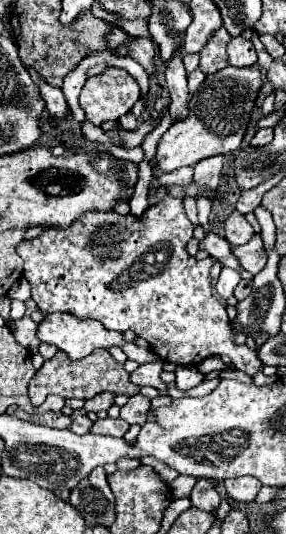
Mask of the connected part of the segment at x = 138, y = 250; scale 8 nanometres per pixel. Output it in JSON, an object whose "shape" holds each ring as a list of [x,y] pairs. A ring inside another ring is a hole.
{"shape":[[[163,197],[157,205],[147,207],[141,219],[119,213],[87,213],[67,229],[47,229],[31,241],[21,241],[17,253],[25,263],[25,279],[31,285],[31,299],[37,307],[49,315],[55,311],[73,313],[101,321],[113,331],[135,331],[141,339],[151,343],[151,349],[161,361],[175,365],[199,365],[211,355],[227,355],[233,367],[255,375],[263,365],[259,357],[247,345],[233,341],[233,325],[227,317],[225,305],[213,295],[211,267],[217,259],[207,257],[197,261],[187,255],[187,241],[193,237],[193,225],[185,215],[183,201],[175,197]]]}

